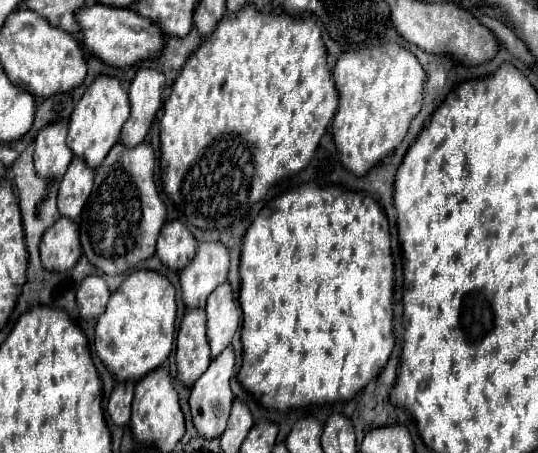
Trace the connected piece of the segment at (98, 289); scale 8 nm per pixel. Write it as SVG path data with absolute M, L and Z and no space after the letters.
M98 275L86 277L76 293L80 317L82 319L98 319L100 313L104 313L104 309L106 309L108 297L110 297L110 291L102 277L98 277Z

